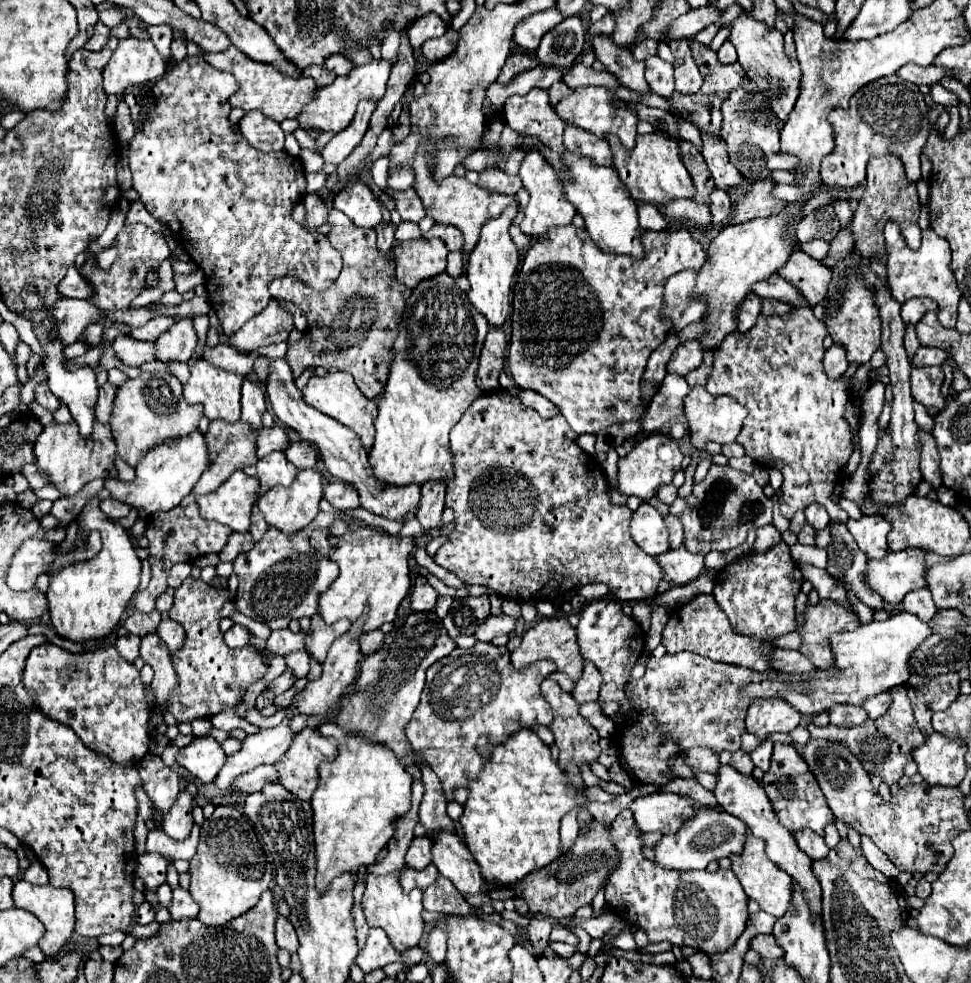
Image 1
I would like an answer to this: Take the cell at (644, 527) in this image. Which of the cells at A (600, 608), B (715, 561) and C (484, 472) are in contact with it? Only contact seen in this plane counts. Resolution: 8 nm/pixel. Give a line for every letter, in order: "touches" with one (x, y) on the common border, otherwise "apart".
A: apart
B: apart
C: touches (635, 541)

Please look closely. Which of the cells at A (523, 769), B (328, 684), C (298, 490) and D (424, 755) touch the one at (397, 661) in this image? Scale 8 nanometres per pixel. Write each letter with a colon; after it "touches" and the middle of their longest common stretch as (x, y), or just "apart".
A: apart
B: touches (353, 684)
C: apart
D: touches (419, 703)

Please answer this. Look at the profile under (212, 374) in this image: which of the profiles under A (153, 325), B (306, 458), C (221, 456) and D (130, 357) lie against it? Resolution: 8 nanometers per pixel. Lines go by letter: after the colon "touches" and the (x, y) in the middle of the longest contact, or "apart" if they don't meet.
A: apart
B: apart
C: touches (225, 420)
D: apart

